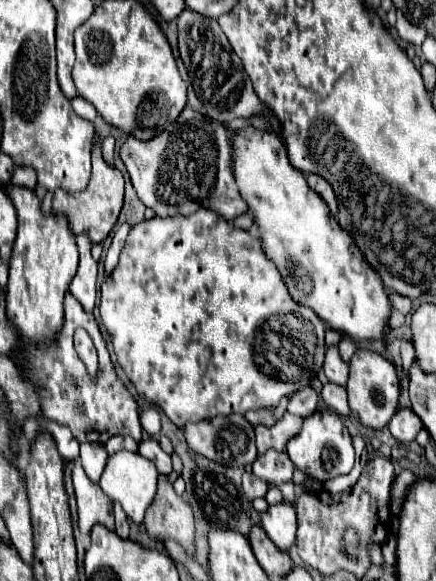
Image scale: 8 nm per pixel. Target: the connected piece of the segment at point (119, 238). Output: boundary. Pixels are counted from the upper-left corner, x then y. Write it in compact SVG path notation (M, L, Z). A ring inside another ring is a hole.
M123 224L123 226L115 232L113 242L111 242L111 246L109 246L109 250L107 250L107 256L105 256L105 272L107 272L107 274L111 274L113 268L117 266L117 260L119 260L119 254L121 254L121 250L123 250L123 246L125 246L125 240L127 240L129 230L131 230L131 226L129 226L129 224Z

